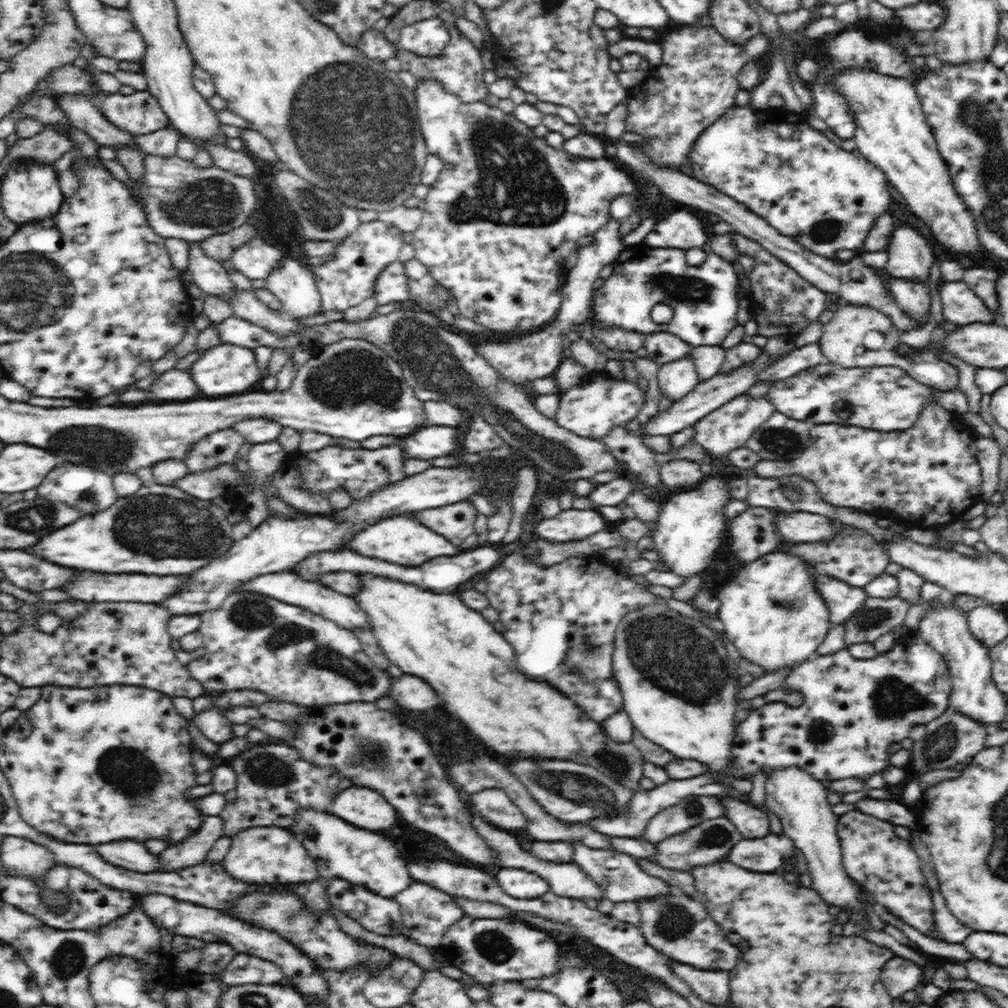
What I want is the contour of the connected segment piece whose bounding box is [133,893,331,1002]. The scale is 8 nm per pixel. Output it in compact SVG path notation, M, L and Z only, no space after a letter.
M134 893L133 897L138 900L137 904L146 904L146 908L150 906L150 914L154 914L154 922L162 922L160 926L166 926L166 930L174 930L174 935L182 935L187 937L196 937L206 942L228 942L236 952L244 952L250 956L258 956L262 960L270 960L276 966L282 968L282 972L286 974L288 982L301 994L311 996L316 1001L326 1002L331 996L329 982L323 976L322 971L318 971L312 959L300 952L296 946L292 946L290 942L286 942L282 936L270 932L264 928L254 928L254 926L246 926L244 922L238 922L236 918L226 918L226 914L218 914L218 910L214 908L204 908L204 906L196 906L191 902L174 902L174 898L146 898L142 894Z

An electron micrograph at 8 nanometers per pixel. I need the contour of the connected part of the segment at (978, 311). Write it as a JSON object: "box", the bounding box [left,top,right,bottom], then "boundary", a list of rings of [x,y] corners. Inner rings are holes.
{"box":[940,280,994,327],"boundary":[[[963,280],[940,283],[940,300],[945,320],[963,327],[974,322],[994,323],[992,311]]]}

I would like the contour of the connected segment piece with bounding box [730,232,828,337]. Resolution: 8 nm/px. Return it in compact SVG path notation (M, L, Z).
M736 232L730 235L738 252L752 256L755 261L752 272L748 272L747 279L750 281L750 290L752 290L750 292L752 316L758 324L758 335L772 337L786 334L786 332L800 332L808 324L817 320L827 309L827 293L807 282L800 272L786 265L776 255L770 253L768 248L762 247L754 239Z

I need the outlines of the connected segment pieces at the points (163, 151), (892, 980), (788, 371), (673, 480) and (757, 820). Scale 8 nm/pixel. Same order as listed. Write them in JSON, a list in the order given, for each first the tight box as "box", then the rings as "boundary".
[{"box":[133,126,183,158],"boundary":[[[170,126],[148,134],[133,135],[133,137],[140,153],[154,154],[161,158],[176,156],[177,144],[183,138]]]},{"box":[881,955,923,1000],"boundary":[[[895,955],[882,967],[881,980],[894,1000],[922,984],[923,971],[921,963]]]},{"box":[756,342,822,383],"boundary":[[[817,342],[795,348],[790,354],[760,372],[756,383],[759,381],[775,382],[788,378],[801,370],[818,365],[821,363],[821,357],[822,354],[818,354]]]},{"box":[660,459,702,490],"boundary":[[[675,459],[662,463],[660,467],[660,480],[671,490],[682,486],[694,485],[702,478],[701,463],[687,459]]]},{"box":[722,798,770,839],"boundary":[[[724,798],[725,813],[722,816],[730,819],[744,839],[766,836],[770,833],[768,813],[751,803],[744,803],[738,798]]]}]

